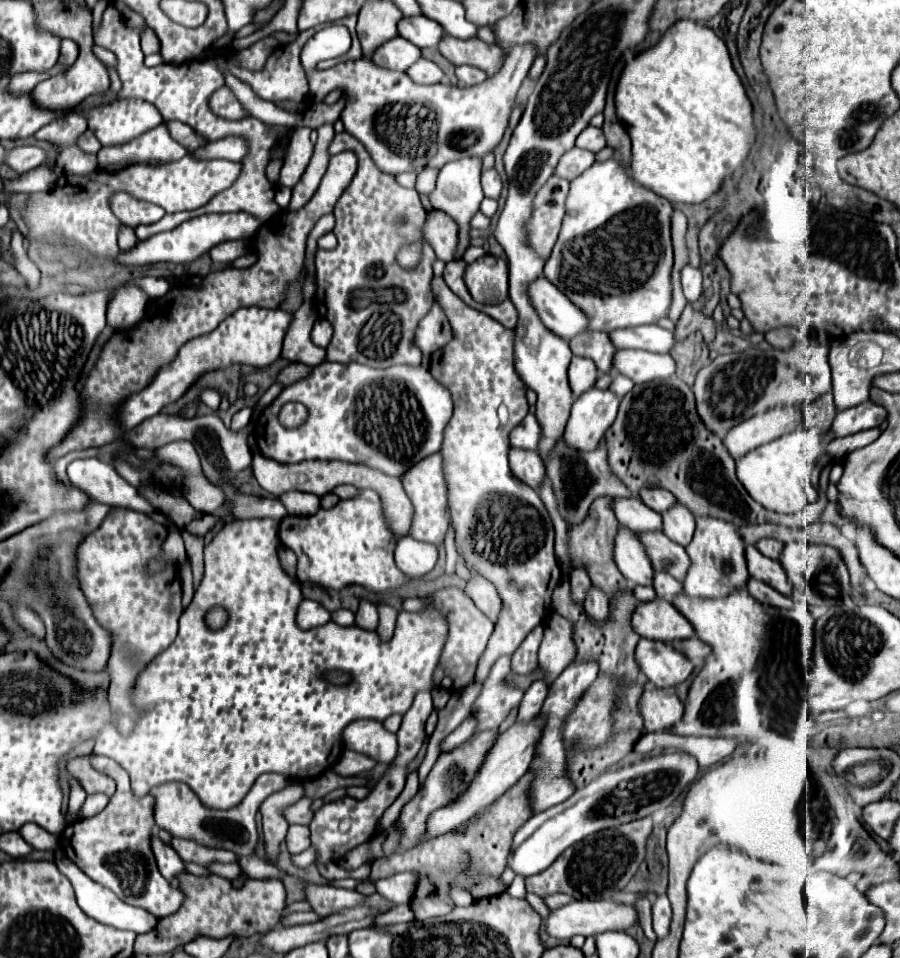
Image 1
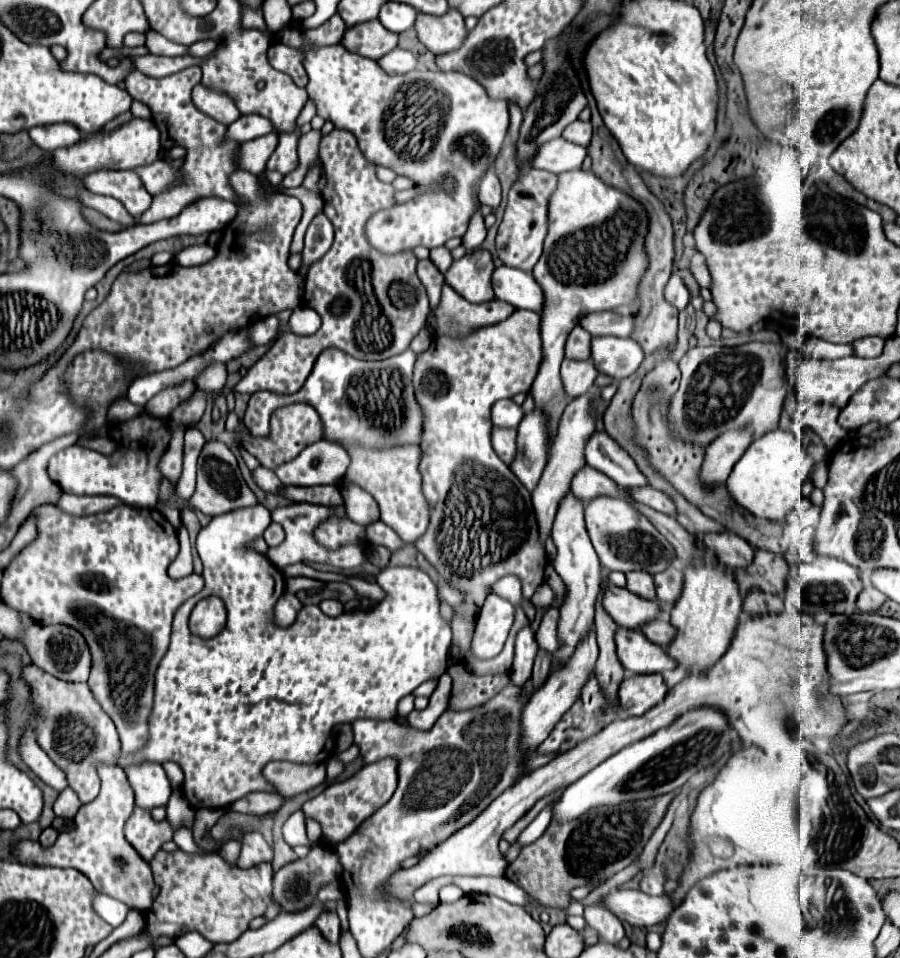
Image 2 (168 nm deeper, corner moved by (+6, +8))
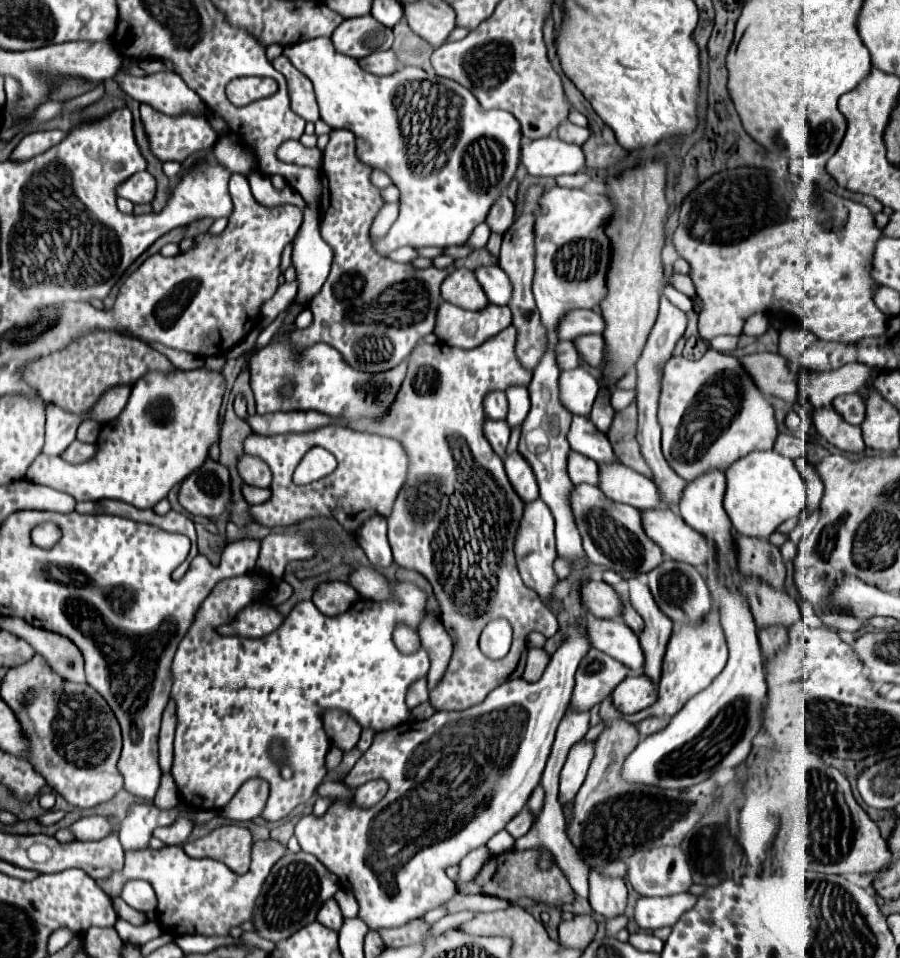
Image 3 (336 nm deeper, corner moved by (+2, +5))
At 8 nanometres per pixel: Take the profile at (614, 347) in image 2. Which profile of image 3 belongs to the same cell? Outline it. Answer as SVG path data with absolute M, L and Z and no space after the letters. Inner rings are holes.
M582 335L578 337L578 351L582 351L582 359L586 365L594 367L594 369L604 369L606 363L606 341L602 335Z

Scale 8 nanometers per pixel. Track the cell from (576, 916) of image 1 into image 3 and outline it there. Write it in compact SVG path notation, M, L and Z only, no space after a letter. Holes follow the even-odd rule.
M678 893L668 897L640 897L634 905L634 919L642 929L672 927L680 915L694 907L696 897L690 893Z

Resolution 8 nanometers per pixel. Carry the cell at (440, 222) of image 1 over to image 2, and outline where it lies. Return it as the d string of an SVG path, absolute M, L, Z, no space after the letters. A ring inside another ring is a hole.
M284 28L280 34L280 42L302 52L304 56L302 64L310 78L306 92L308 98L316 104L316 110L324 120L330 120L336 128L350 130L356 136L362 154L372 164L386 166L394 170L398 176L410 178L416 188L430 188L430 192L420 192L416 198L408 200L406 204L398 204L380 214L374 214L364 228L370 246L374 246L378 252L384 254L398 254L414 246L436 248L450 238L462 238L468 230L468 222L472 214L478 208L476 186L480 178L494 166L494 160L502 150L510 124L508 104L504 100L488 98L486 90L466 74L416 70L408 74L390 76L382 68L378 68L374 60L356 56L354 52L348 52L340 44L314 48L314 44L310 44L304 38L302 30L298 28L292 30ZM446 178L454 180L454 188L450 192L442 190L442 182Z

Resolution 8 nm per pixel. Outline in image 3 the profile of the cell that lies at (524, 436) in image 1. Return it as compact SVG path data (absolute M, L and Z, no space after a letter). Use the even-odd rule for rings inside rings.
M494 391L494 393L486 395L484 411L486 411L488 419L506 419L506 415L508 415L506 395L502 391Z

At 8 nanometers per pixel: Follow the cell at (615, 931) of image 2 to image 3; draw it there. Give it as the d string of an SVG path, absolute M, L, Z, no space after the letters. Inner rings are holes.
M598 871L590 873L590 905L592 911L604 919L614 919L626 909L624 879L604 879Z

